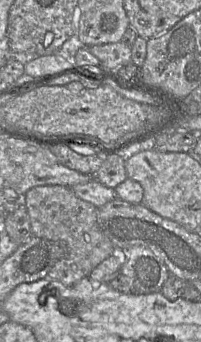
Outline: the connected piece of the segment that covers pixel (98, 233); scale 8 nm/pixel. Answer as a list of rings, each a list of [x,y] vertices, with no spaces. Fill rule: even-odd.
[[[43,185],[29,189],[24,194],[24,204],[29,215],[32,236],[64,242],[67,252],[49,270],[47,277],[71,287],[112,255],[115,246],[104,234],[97,220],[98,208],[78,198],[70,187]]]

